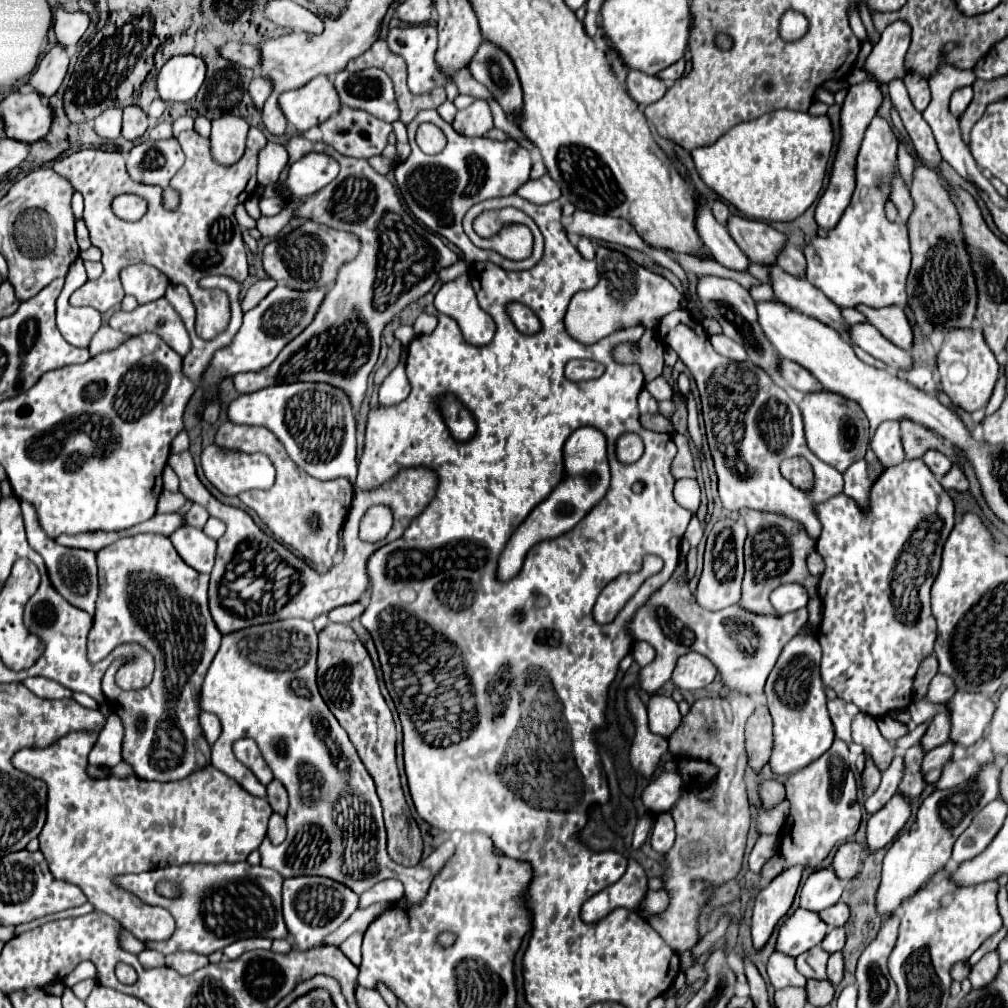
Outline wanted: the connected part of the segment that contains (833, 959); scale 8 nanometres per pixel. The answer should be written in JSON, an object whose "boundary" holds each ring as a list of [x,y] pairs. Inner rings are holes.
{"boundary":[[[835,952],[829,956],[829,964],[827,964],[827,980],[837,986],[843,978],[843,954]]]}

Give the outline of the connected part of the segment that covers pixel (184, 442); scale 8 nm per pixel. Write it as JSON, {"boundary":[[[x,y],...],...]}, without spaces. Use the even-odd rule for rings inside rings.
{"boundary":[[[181,430],[175,440],[171,442],[171,454],[177,454],[177,452],[185,452],[189,448],[189,436],[187,436],[187,430]]]}

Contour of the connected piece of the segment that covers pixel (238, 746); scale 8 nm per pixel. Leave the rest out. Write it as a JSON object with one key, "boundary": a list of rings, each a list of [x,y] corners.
{"boundary":[[[241,738],[233,744],[233,754],[237,756],[239,762],[243,762],[263,784],[269,784],[273,780],[271,768],[267,766],[267,762],[261,756],[261,750],[255,746],[255,742],[249,738]]]}

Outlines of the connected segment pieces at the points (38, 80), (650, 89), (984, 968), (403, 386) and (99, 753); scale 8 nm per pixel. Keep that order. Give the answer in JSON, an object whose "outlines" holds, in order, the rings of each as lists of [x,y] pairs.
{"outlines":[[[[63,46],[51,48],[45,54],[45,58],[39,62],[35,72],[31,74],[29,86],[33,86],[33,90],[37,94],[41,94],[43,98],[51,98],[57,92],[57,88],[61,86],[67,66],[69,66],[67,50]]],[[[629,70],[627,78],[625,78],[625,86],[627,86],[627,94],[639,106],[649,106],[649,104],[657,102],[659,98],[663,98],[663,94],[667,92],[665,84],[659,82],[659,78],[641,74],[637,70]]],[[[997,950],[985,954],[975,966],[971,966],[971,972],[969,972],[969,982],[975,986],[975,988],[983,988],[987,986],[999,972],[999,954]]],[[[395,368],[381,384],[379,388],[379,402],[383,406],[393,406],[393,404],[399,404],[403,402],[411,392],[411,384],[409,384],[409,378],[405,374],[403,368]]],[[[111,714],[107,718],[105,728],[99,734],[97,744],[93,746],[89,754],[89,764],[113,768],[121,762],[121,742],[123,742],[123,726],[117,714]]]]}

